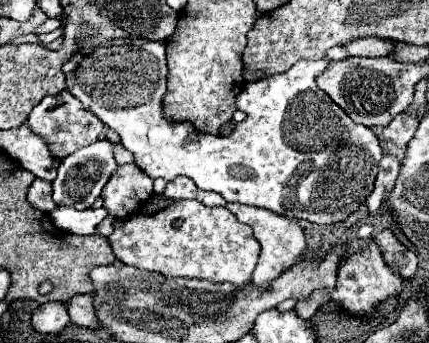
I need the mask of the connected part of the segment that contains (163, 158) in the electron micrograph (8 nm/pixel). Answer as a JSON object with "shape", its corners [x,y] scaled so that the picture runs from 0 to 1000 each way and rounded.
{"shape":[[[343,120],[324,137],[235,137],[212,160],[198,160],[175,207],[175,224],[156,230],[156,259],[193,300],[203,324],[226,335],[245,364],[277,388],[287,429],[310,446],[315,481],[352,522],[380,516],[385,528],[403,528],[413,510],[431,510],[450,522],[464,551],[501,557],[524,586],[618,603],[646,627],[758,656],[809,638],[823,615],[837,609],[841,592],[851,592],[869,557],[879,481],[893,458],[879,394],[860,370],[823,359],[814,335],[739,254],[734,230],[762,190],[767,172],[702,172],[664,213],[608,230],[599,242],[576,242],[552,283],[552,318],[571,324],[576,347],[552,359],[529,399],[455,388],[450,364],[399,359],[380,341],[375,289],[385,277],[389,184],[385,125],[375,120]]]}

